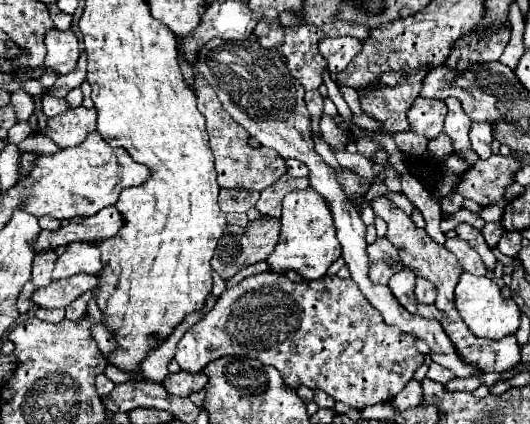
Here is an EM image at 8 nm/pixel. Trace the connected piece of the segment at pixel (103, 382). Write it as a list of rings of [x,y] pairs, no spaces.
[[[101,373],[101,375],[97,375],[97,379],[95,379],[95,387],[97,387],[97,393],[99,393],[101,397],[105,397],[105,395],[109,395],[109,391],[113,391],[115,383],[109,381],[109,379]]]

